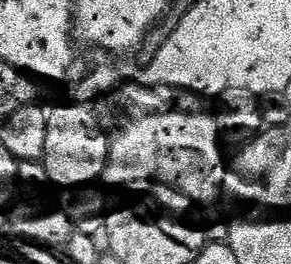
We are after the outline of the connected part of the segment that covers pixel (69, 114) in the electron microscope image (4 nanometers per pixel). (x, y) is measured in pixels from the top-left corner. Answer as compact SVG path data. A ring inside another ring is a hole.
M65 101L62 107L49 107L47 111L47 145L39 160L47 169L53 187L76 189L98 182L109 160L110 136L105 135L101 123L97 120L94 108L74 101Z

